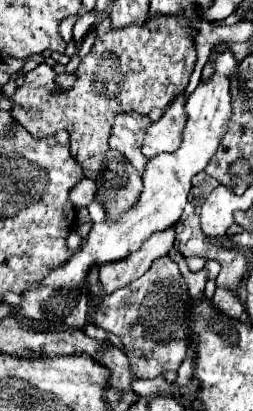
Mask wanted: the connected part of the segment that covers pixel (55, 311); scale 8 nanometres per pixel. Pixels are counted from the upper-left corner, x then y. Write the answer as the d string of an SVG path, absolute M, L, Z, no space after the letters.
M224 51L216 57L216 73L210 81L196 87L190 99L184 105L186 125L182 131L182 145L170 155L156 155L146 163L146 171L142 173L144 189L140 199L132 209L128 209L118 221L106 221L94 225L90 235L86 237L84 245L62 265L52 267L48 275L44 275L34 287L22 293L22 303L16 307L16 313L34 321L36 327L76 327L84 329L88 323L88 301L90 289L86 283L86 275L94 265L104 265L112 261L124 261L134 251L142 247L142 243L156 231L166 231L174 227L184 211L186 197L190 191L192 177L208 165L210 157L216 153L230 121L230 95L228 95L228 71L236 67L236 59L230 51Z

